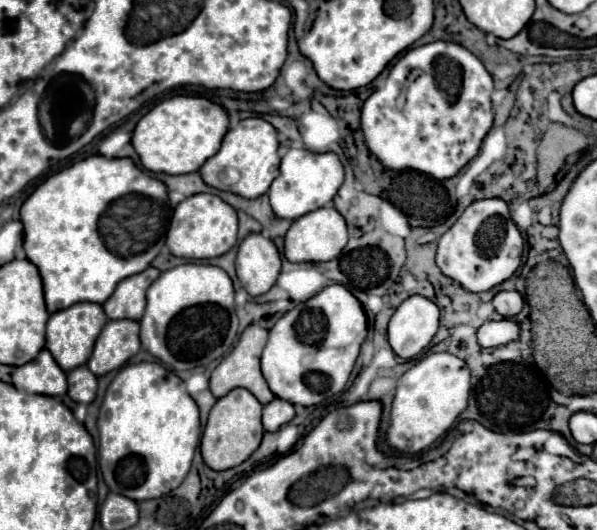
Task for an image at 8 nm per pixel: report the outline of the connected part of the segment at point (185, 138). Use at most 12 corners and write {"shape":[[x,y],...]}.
{"shape":[[171,96],[137,122],[147,170],[189,174],[221,148],[229,114]]}

